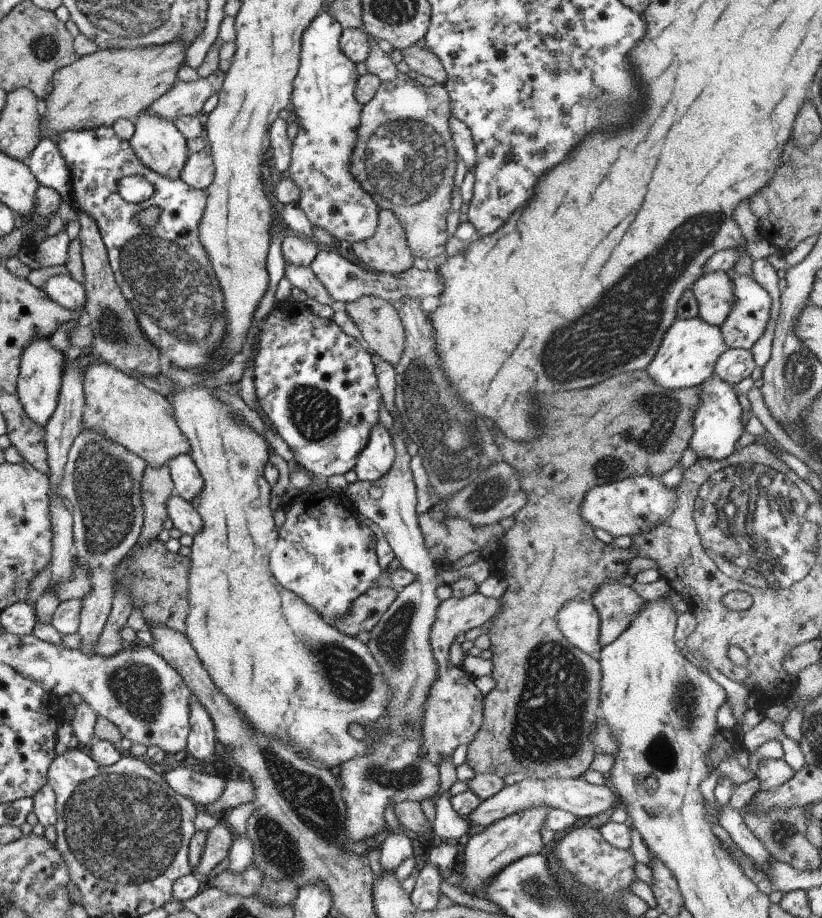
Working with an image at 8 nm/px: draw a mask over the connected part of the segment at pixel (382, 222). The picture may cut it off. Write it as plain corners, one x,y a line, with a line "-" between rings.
389,209
378,210
377,228
371,238
350,245
355,260
375,272
399,274
413,262
403,226

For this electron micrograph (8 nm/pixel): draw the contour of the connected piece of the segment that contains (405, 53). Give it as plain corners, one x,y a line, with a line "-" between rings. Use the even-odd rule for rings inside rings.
411,45
401,50
402,59
410,70
418,75
423,74
436,83
444,84
446,79
445,70
435,54
431,54
427,48

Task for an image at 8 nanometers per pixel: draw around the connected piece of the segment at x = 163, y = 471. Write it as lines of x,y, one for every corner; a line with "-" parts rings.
146,466
141,475
141,506
143,524
140,528
137,546
145,546
155,540
163,522
167,518
165,500
172,495
173,484
166,466
153,468

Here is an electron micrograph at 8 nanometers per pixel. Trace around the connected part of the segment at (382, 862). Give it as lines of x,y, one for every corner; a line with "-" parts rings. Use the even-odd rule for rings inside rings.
388,830
380,837
378,861
382,872
394,872
403,860
413,854
409,836
407,832
393,834

